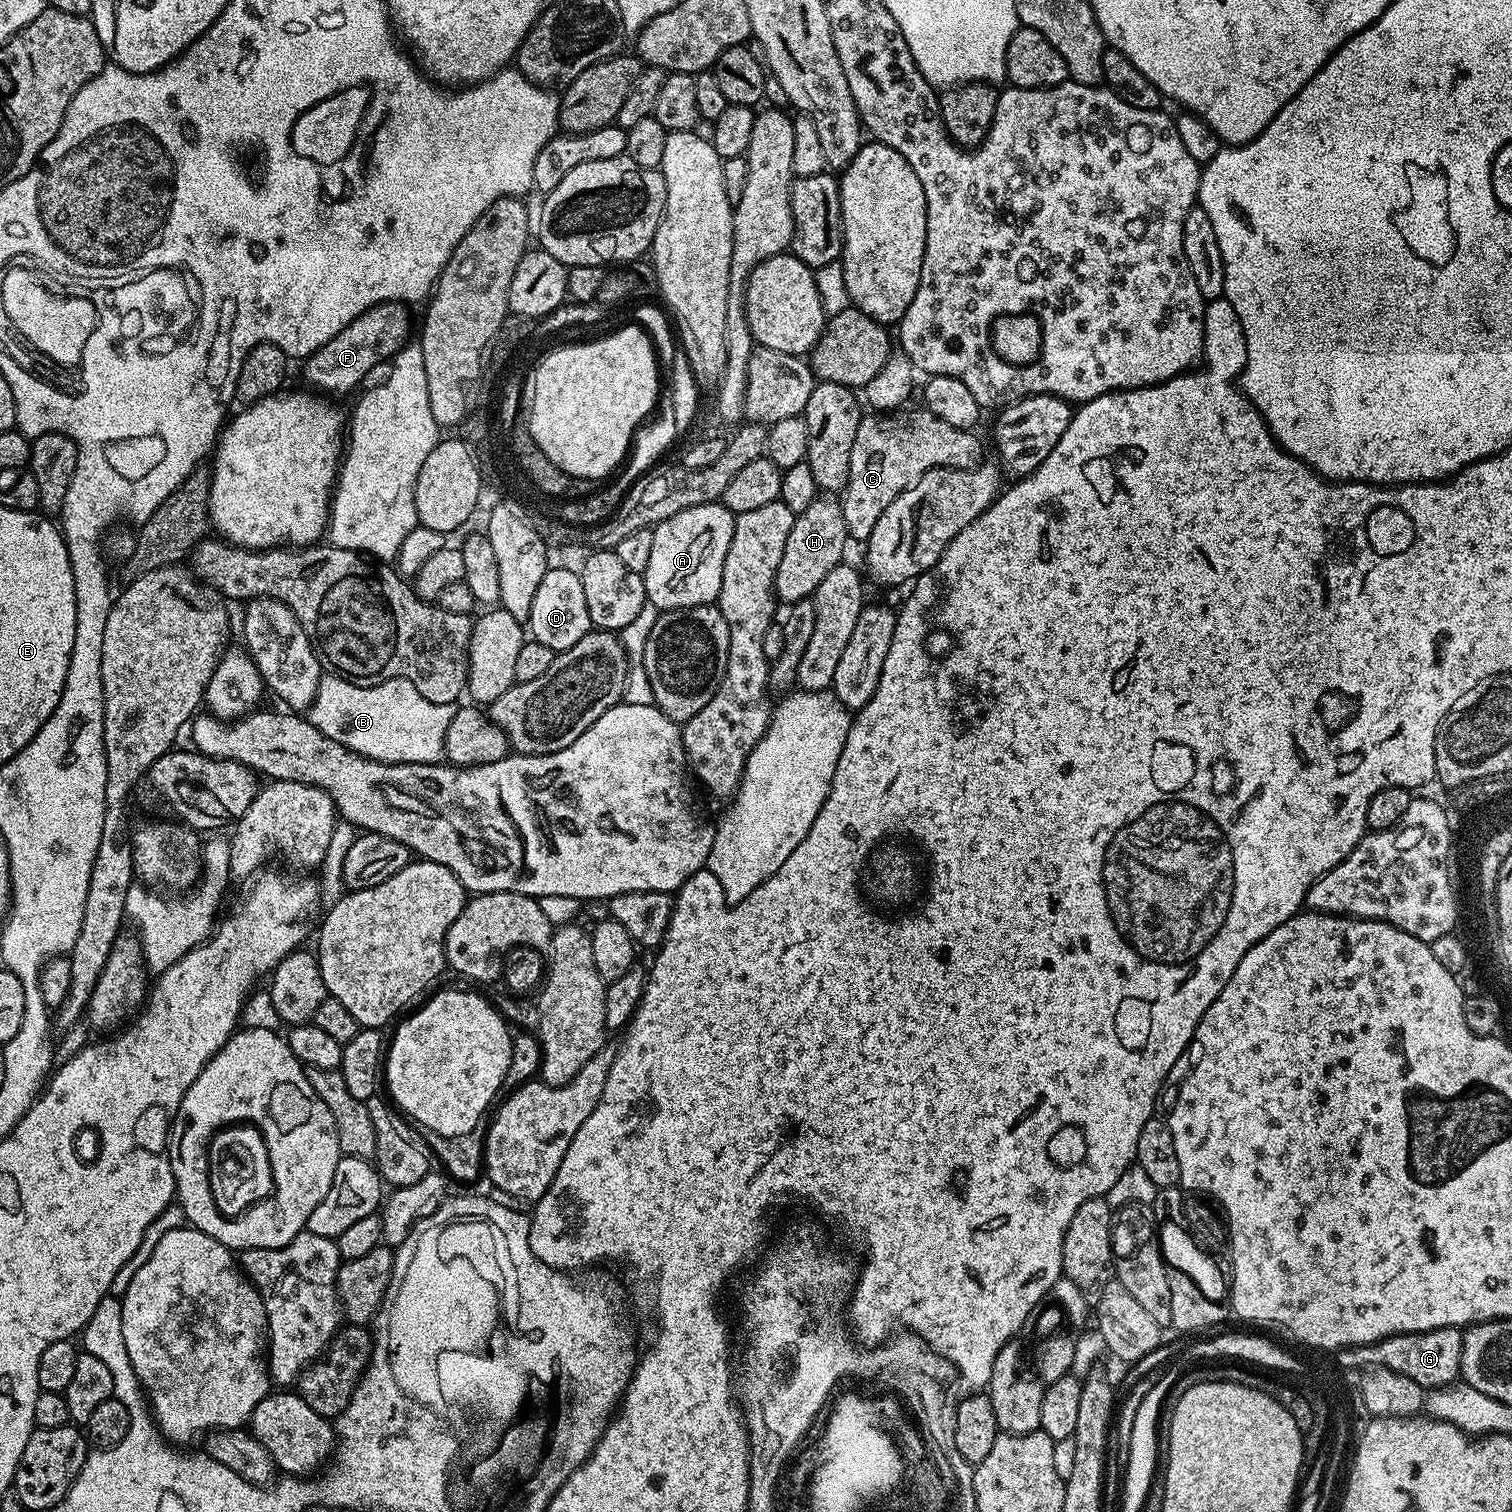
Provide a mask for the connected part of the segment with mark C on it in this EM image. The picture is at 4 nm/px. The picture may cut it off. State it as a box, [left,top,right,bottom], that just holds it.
[842,407,985,541]

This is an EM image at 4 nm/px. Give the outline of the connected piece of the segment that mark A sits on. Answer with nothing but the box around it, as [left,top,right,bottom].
[644,503,736,610]

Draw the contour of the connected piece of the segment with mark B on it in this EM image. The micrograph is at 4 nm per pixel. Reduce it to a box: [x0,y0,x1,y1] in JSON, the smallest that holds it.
[306,674,455,764]

